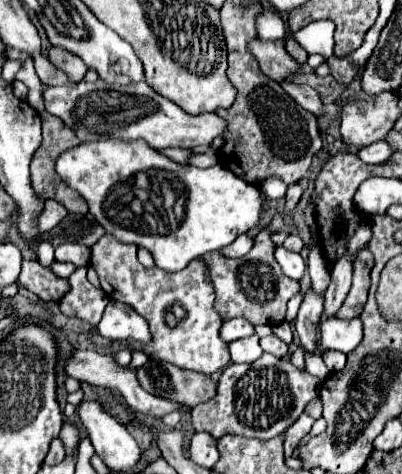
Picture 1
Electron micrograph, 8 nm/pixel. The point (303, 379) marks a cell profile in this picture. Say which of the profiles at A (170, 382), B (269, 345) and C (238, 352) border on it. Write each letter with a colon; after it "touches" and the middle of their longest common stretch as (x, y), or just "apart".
A: touches (207, 399)
B: touches (274, 355)
C: touches (248, 362)

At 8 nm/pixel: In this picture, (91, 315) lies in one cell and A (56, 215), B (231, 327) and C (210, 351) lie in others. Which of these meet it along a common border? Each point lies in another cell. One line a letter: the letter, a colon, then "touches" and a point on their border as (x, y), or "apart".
A: apart
B: apart
C: touches (105, 293)

